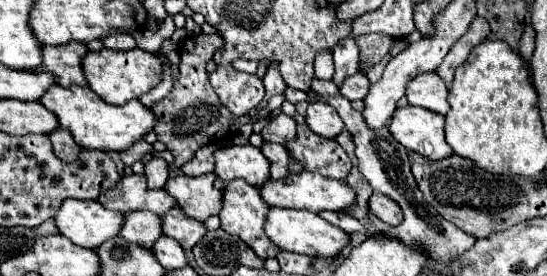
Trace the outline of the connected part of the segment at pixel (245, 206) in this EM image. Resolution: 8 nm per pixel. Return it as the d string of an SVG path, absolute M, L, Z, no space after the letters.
M234 180L226 186L224 206L222 206L222 212L220 212L222 228L228 234L240 236L240 240L244 240L262 260L274 258L278 254L278 246L274 246L274 242L264 232L264 222L266 222L268 212L270 212L270 206L264 202L264 198L260 196L260 190L256 186L250 186L246 180Z

